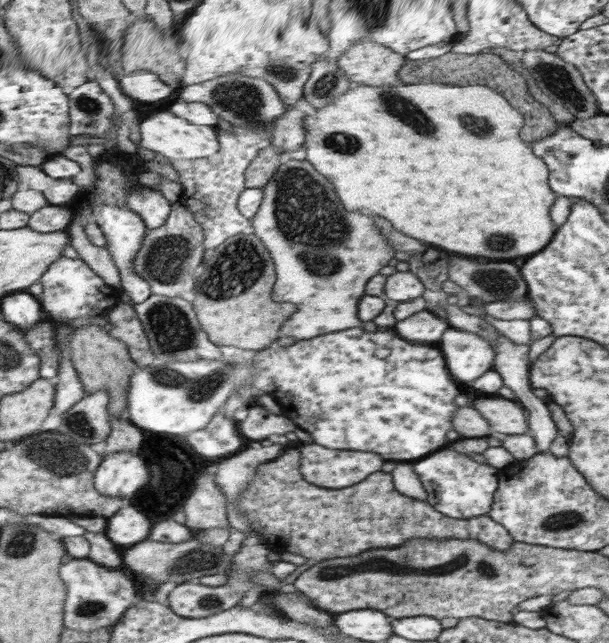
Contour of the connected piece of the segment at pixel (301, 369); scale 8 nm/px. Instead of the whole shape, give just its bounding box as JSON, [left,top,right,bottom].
[252,326,460,460]

